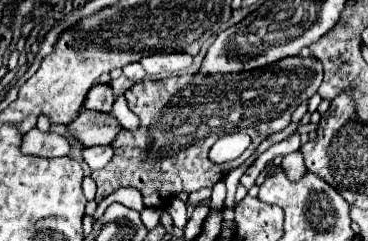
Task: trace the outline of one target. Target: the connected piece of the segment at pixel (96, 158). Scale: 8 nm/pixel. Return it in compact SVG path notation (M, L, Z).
M110 145L84 147L82 149L82 159L90 165L90 169L102 169L112 159L112 147Z

